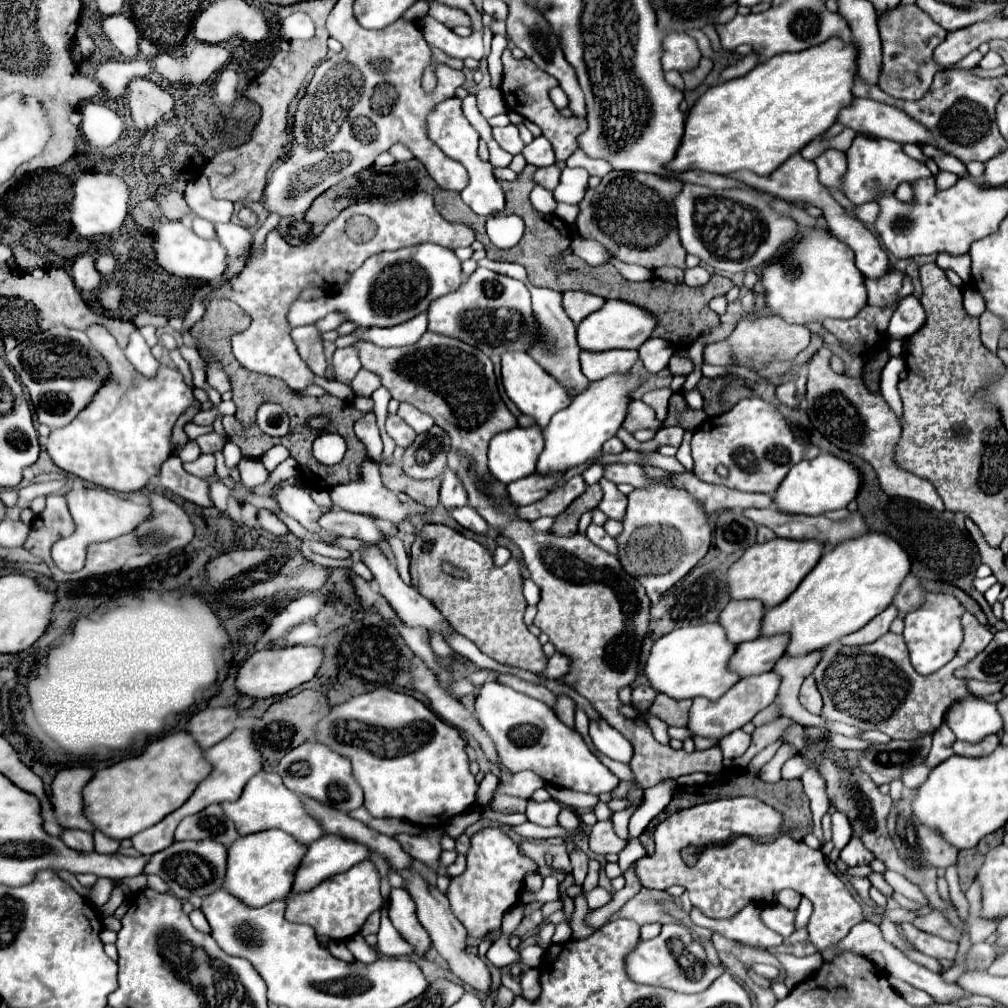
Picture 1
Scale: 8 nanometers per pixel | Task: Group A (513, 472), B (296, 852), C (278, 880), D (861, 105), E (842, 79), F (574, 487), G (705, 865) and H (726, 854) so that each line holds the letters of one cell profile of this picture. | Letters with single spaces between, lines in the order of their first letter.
A
B C
D
E
F
G H

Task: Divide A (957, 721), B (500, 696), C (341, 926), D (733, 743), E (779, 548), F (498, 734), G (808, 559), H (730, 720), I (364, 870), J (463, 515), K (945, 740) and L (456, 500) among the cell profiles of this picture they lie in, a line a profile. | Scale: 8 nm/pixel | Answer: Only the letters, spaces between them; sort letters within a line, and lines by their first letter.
A
B F
C I
D
E G
H
J
K
L

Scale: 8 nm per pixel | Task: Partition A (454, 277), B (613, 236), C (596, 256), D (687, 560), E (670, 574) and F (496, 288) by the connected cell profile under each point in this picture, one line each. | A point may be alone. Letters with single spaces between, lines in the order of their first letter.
A
B
C
D E
F

